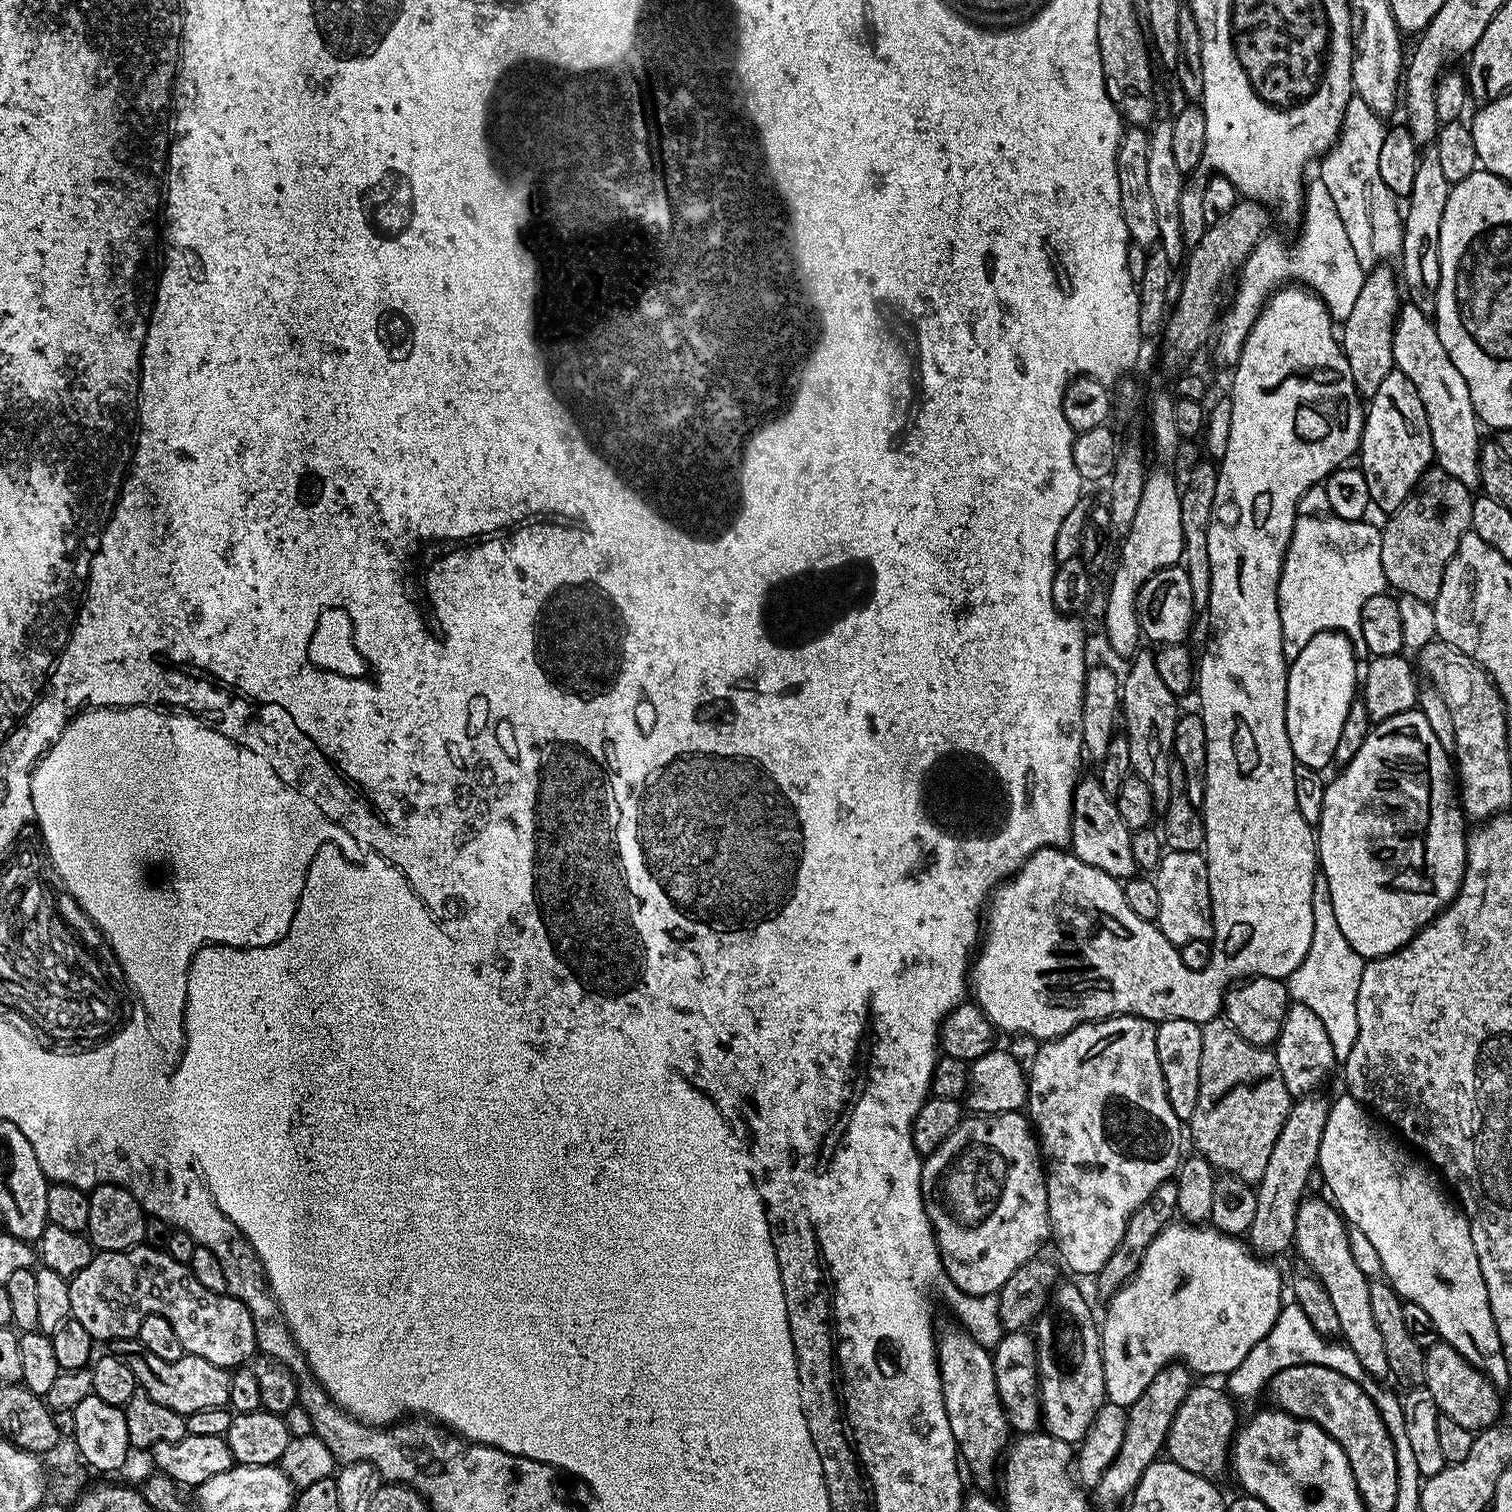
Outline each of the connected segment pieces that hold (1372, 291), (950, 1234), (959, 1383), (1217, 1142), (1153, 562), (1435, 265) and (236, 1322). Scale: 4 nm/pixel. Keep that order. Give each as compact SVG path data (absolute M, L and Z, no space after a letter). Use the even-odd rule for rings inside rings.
M1375 267L1365 275L1362 290L1354 301L1354 310L1350 310L1350 318L1342 321L1344 328L1342 351L1346 362L1350 362L1350 374L1354 378L1354 386L1364 398L1378 394L1378 386L1382 386L1386 374L1393 372L1396 367L1394 326L1396 313L1402 307L1402 288L1398 283L1397 273L1395 271L1392 273L1388 268L1390 267Z
M1023 1111L999 1112L993 1116L972 1114L961 1119L946 1142L923 1161L920 1189L947 1279L952 1279L949 1281L967 1296L999 1293L1010 1274L1033 1259L1039 1253L1036 1251L1040 1243L1049 1239L1046 1169L1034 1129Z
M959 1327L939 1333L936 1354L940 1366L940 1389L944 1395L944 1413L950 1422L952 1438L959 1455L980 1480L992 1476L992 1459L999 1457L1009 1443L1010 1420L996 1389L993 1357L989 1349Z
M1214 1018L1208 1024L1203 1025L1202 1078L1198 1086L1198 1106L1194 1106L1194 1114L1190 1121L1190 1127L1192 1127L1192 1140L1196 1143L1195 1151L1199 1155L1206 1157L1212 1163L1213 1169L1230 1176L1237 1176L1238 1179L1244 1180L1247 1184L1253 1186L1259 1184L1262 1174L1266 1174L1266 1162L1270 1162L1270 1154L1274 1150L1274 1142L1278 1142L1278 1134L1282 1134L1282 1126L1286 1122L1288 1112L1292 1109L1293 1103L1294 1097L1286 1090L1286 1082L1282 1082L1282 1074L1278 1070L1276 1054L1271 1047L1246 1042L1246 1038L1242 1038L1235 1032L1231 1024L1223 1018Z
M1152 468L1146 478L1146 486L1142 490L1142 503L1138 510L1134 510L1134 522L1130 522L1130 530L1122 537L1121 546L1118 548L1118 559L1115 561L1112 572L1112 585L1106 591L1104 604L1104 632L1108 635L1108 644L1120 656L1131 658L1136 655L1141 647L1142 633L1140 630L1140 613L1136 611L1136 599L1144 583L1158 570L1170 568L1181 563L1184 554L1184 539L1182 538L1182 506L1180 505L1181 485L1164 468Z
M1434 146L1425 147L1420 152L1418 170L1414 170L1414 186L1406 198L1408 209L1405 207L1402 212L1403 236L1398 263L1400 262L1402 288L1407 299L1415 308L1429 314L1436 311L1438 282L1442 276L1438 254L1438 234L1442 230L1442 213L1446 211L1449 187L1446 173L1442 170L1438 159L1438 150Z
M137 1246L126 1252L97 1251L90 1266L68 1280L68 1289L71 1319L82 1322L86 1334L90 1334L93 1341L116 1342L121 1338L135 1337L140 1331L140 1323L147 1316L161 1316L170 1322L174 1334L178 1334L181 1349L187 1355L206 1358L206 1362L214 1362L214 1366L232 1370L247 1365L257 1355L254 1318L247 1305L234 1296L206 1290L206 1286L194 1278L191 1267L182 1262L174 1262L166 1250Z

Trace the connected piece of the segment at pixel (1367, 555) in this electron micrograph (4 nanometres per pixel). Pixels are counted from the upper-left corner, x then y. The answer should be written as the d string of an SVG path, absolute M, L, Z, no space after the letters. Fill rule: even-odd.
M1297 515L1296 525L1284 555L1282 574L1278 582L1278 610L1282 618L1282 650L1284 659L1291 662L1311 644L1316 636L1343 634L1349 641L1360 640L1362 634L1362 606L1372 596L1385 591L1386 581L1382 570L1383 531L1364 520L1339 520L1334 515Z

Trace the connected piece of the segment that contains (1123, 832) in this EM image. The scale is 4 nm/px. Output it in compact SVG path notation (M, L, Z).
M1081 779L1072 791L1072 839L1070 851L1086 866L1094 866L1118 881L1132 879L1138 869L1134 862L1134 853L1130 850L1130 838L1133 829L1122 822L1122 814L1118 814L1118 806L1113 793L1100 785L1099 779Z

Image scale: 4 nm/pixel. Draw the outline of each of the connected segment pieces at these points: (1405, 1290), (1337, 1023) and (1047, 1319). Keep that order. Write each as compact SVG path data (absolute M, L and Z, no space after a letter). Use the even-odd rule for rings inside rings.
M1341 1094L1337 1100L1333 1099L1331 1101L1328 1117L1326 1118L1326 1126L1322 1130L1318 1171L1324 1176L1327 1191L1332 1191L1333 1197L1331 1196L1331 1199L1334 1201L1335 1207L1351 1227L1362 1230L1362 1234L1366 1234L1366 1238L1370 1238L1370 1242L1374 1245L1374 1250L1378 1250L1378 1258L1382 1262L1383 1279L1387 1280L1392 1285L1393 1290L1407 1303L1422 1306L1422 1310L1426 1310L1426 1314L1430 1314L1430 1318L1433 1320L1443 1343L1451 1344L1452 1348L1458 1350L1458 1354L1462 1354L1462 1358L1467 1360L1473 1362L1485 1360L1488 1364L1499 1365L1502 1357L1498 1330L1494 1326L1494 1314L1490 1310L1490 1298L1486 1294L1486 1282L1482 1278L1482 1270L1478 1266L1478 1254L1474 1254L1474 1238L1470 1238L1470 1226L1468 1225L1468 1217L1464 1215L1464 1209L1450 1195L1445 1181L1423 1159L1420 1159L1421 1161L1415 1160L1411 1156L1413 1153L1391 1131L1388 1131L1389 1133L1383 1132L1379 1126L1381 1127L1370 1115L1369 1109L1365 1105L1359 1104L1352 1096Z
M1322 874L1314 878L1312 891L1312 909L1314 910L1314 934L1310 942L1310 950L1306 950L1306 958L1286 978L1289 997L1293 1001L1310 1007L1318 1014L1319 1021L1326 1026L1327 1037L1330 1038L1337 1061L1343 1062L1350 1058L1350 1050L1354 1050L1354 1038L1358 1038L1358 986L1362 982L1362 970L1366 963L1346 942L1342 929L1338 927L1338 918L1334 918L1334 902L1330 902L1330 886Z
M1057 1283L1049 1296L1047 1307L1034 1321L1036 1366L1039 1375L1039 1401L1042 1424L1048 1435L1066 1442L1069 1446L1081 1443L1087 1434L1089 1423L1106 1403L1104 1389L1104 1357L1100 1355L1100 1328L1092 1317L1088 1300L1072 1284Z

